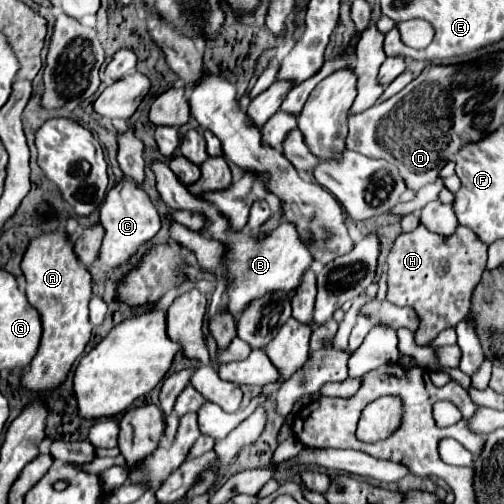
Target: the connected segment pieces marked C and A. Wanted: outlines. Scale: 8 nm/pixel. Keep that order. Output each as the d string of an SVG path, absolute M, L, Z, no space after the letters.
M123 177L105 197L105 203L101 205L101 227L105 229L105 239L99 251L99 261L107 267L117 267L127 263L135 253L141 251L143 243L147 243L161 227L159 213L155 205L151 203L149 195L135 183Z
M65 231L29 237L21 271L27 279L27 301L39 311L43 323L39 351L29 365L29 371L23 373L21 381L29 391L45 391L57 387L67 377L71 365L89 343L91 323L87 315L87 303L91 299L91 273L77 259L73 241Z

